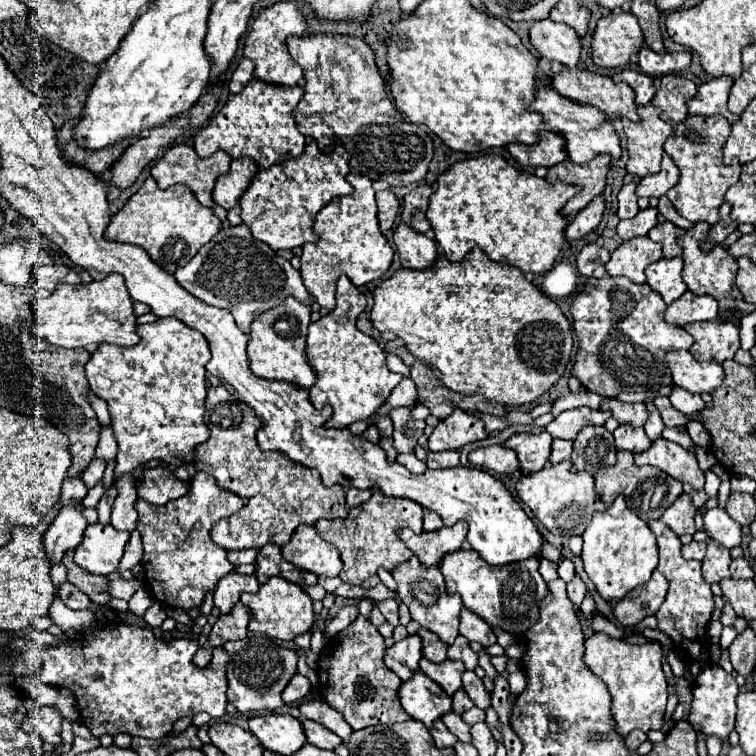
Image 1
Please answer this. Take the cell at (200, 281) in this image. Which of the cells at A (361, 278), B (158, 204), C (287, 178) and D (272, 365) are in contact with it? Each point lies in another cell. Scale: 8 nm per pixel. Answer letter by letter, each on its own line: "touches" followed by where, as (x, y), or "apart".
A: touches (304, 285)
B: touches (198, 251)
C: touches (257, 239)
D: touches (275, 307)

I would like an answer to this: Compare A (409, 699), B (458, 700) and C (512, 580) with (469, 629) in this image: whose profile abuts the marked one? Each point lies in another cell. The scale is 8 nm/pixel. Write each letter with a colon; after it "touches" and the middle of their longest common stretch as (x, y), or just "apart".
A: apart
B: apart
C: touches (478, 616)

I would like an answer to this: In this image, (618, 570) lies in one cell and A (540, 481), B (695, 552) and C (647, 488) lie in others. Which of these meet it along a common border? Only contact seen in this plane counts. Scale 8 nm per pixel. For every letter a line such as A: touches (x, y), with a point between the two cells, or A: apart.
A: touches (589, 523)
B: apart
C: touches (628, 508)

